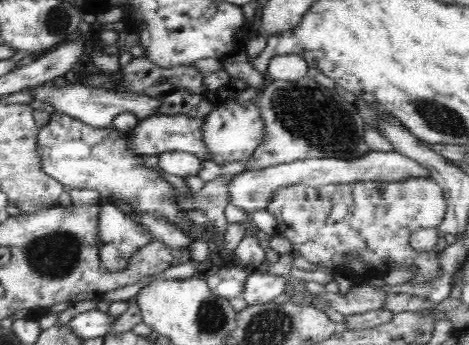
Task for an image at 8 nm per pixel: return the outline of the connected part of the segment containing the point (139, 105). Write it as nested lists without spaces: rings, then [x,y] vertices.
[[[44,83],[44,85],[33,89],[35,91],[35,99],[46,98],[46,100],[54,102],[56,111],[72,114],[72,117],[80,118],[80,120],[90,122],[90,124],[95,126],[110,124],[112,119],[116,115],[120,115],[120,113],[132,113],[141,121],[159,116],[160,113],[163,113],[164,107],[166,107],[162,98],[156,97],[154,94],[134,92],[134,90],[106,91],[105,89],[83,87],[83,85],[66,85],[66,89],[55,89],[49,83]]]

